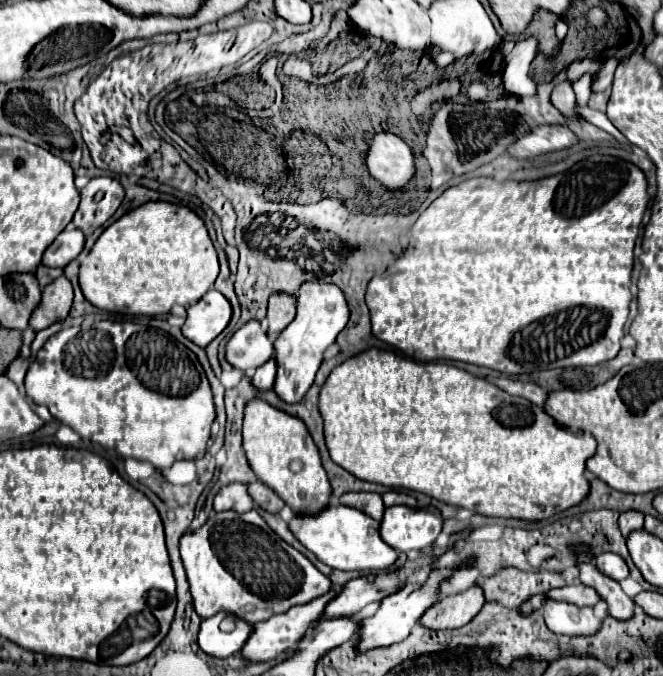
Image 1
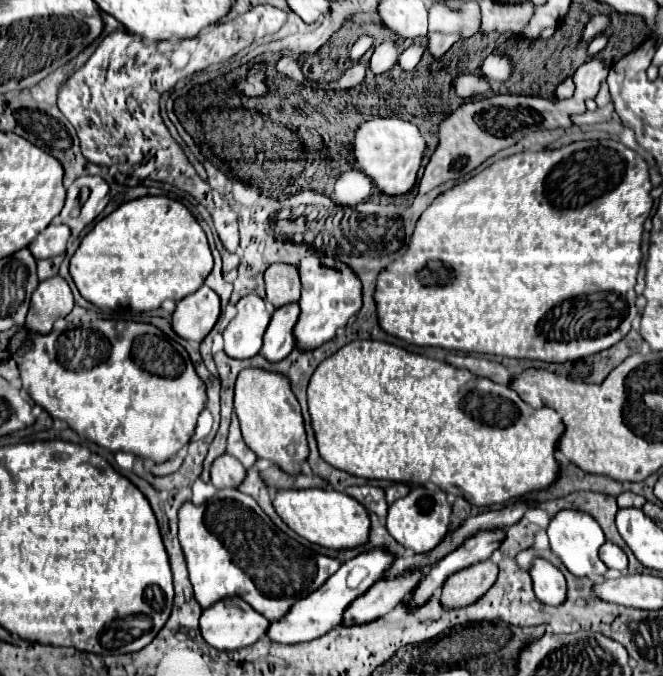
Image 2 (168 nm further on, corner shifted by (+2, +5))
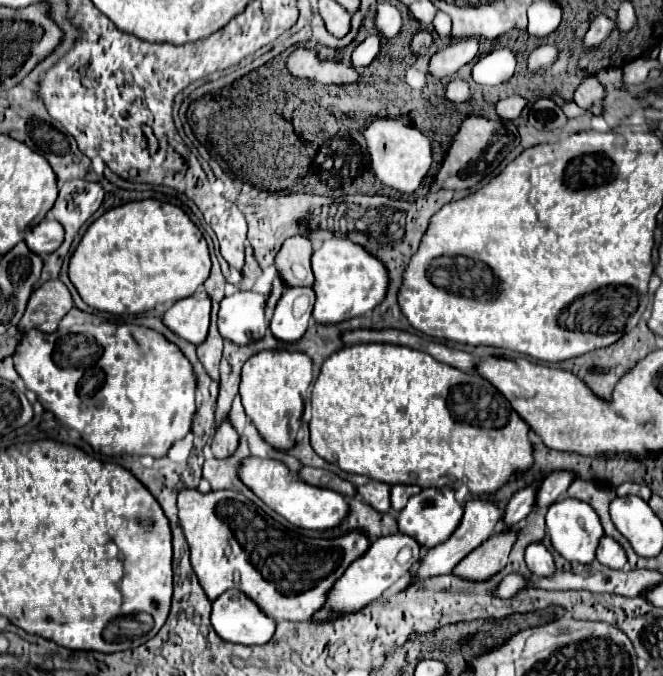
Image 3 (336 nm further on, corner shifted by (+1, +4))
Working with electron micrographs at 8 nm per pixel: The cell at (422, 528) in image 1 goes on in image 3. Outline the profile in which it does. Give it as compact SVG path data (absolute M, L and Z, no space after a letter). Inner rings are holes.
M449 487L439 489L423 489L419 495L413 495L407 503L407 507L399 513L397 521L399 521L399 531L407 533L411 537L415 537L423 549L431 549L435 545L445 543L453 531L459 527L463 517L463 505L455 499L455 491Z

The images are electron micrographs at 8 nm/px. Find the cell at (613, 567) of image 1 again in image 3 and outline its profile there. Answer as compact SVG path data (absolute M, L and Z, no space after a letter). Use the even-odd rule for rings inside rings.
M601 537L599 539L595 559L599 563L603 563L605 567L611 567L611 569L623 569L623 565L627 563L623 547L613 537Z

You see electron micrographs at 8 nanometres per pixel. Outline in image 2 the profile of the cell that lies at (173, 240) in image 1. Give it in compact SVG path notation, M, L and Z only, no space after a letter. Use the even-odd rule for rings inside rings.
M144 196L118 206L84 236L80 248L70 260L70 276L82 298L98 308L122 306L134 312L148 312L160 308L166 298L182 300L194 294L204 284L212 266L214 260L208 238L190 210L168 196Z

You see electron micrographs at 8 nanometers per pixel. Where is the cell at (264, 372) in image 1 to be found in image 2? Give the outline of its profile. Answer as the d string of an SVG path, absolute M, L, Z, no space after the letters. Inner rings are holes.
M298 304L284 306L282 310L276 310L272 314L270 326L264 334L264 346L262 356L268 362L280 362L294 350L294 336L290 330L294 328L294 322L298 320Z

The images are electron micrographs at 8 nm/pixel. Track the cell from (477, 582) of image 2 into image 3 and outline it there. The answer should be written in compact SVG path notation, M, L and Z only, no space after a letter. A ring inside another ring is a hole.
M517 527L495 531L495 535L491 535L491 539L487 539L475 551L471 551L471 555L467 555L467 559L463 559L453 573L475 581L489 579L493 573L499 573L507 565L507 557L511 547L515 545L515 539Z

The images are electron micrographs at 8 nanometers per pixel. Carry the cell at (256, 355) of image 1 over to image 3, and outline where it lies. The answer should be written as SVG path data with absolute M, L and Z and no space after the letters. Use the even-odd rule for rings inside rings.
M237 291L223 297L219 309L219 333L233 343L249 343L265 335L265 297L255 291Z

